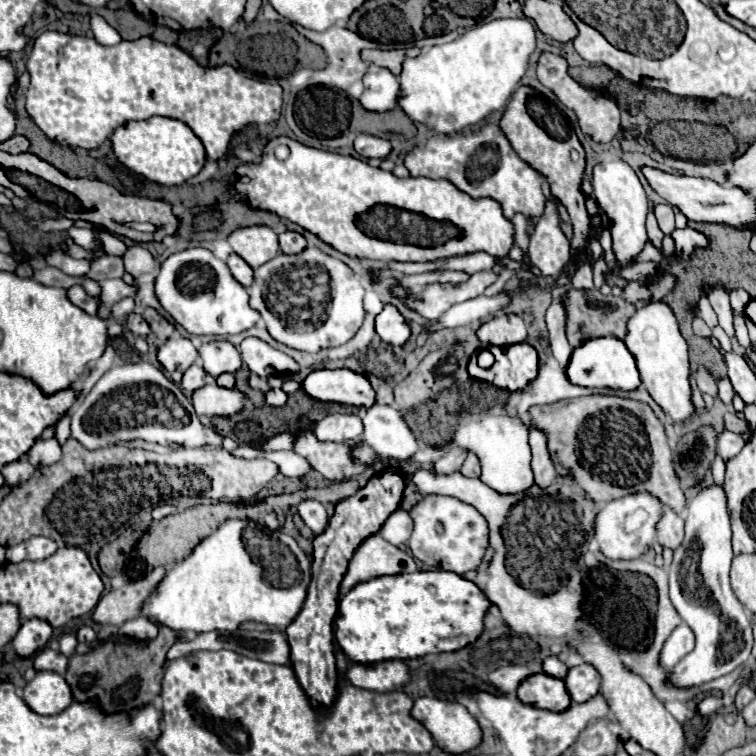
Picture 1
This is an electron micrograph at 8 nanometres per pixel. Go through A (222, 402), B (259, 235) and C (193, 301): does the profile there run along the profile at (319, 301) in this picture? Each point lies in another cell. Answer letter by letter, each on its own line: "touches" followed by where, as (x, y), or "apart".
A: apart
B: touches (267, 260)
C: touches (250, 305)

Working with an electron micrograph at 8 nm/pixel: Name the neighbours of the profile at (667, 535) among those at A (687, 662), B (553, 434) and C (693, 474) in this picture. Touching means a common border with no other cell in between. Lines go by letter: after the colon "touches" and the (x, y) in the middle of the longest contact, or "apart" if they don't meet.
A: touches (684, 533)
B: touches (674, 510)
C: apart

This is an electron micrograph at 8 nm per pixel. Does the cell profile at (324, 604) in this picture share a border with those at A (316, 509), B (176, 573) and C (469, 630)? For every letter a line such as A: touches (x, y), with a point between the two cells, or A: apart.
A: touches (324, 529)
B: touches (302, 605)
C: touches (335, 619)

